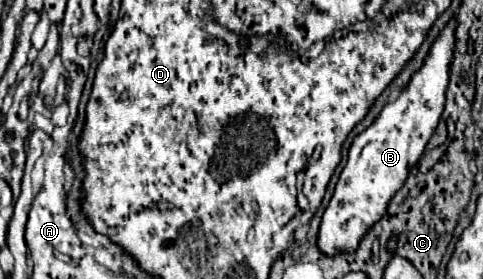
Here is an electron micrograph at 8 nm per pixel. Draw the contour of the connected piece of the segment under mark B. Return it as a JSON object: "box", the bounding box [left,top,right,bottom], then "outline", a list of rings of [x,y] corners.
{"box":[319,18,457,256],"outline":[[[451,18],[431,44],[423,66],[411,76],[401,96],[395,102],[387,102],[373,124],[353,138],[347,164],[341,170],[333,198],[319,226],[319,248],[325,254],[333,256],[337,252],[353,252],[365,232],[385,214],[389,200],[403,186],[409,170],[419,162],[445,106],[449,66],[453,62],[455,48],[455,28],[457,20]]]}

